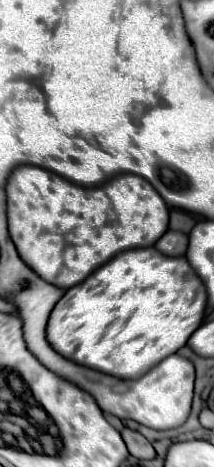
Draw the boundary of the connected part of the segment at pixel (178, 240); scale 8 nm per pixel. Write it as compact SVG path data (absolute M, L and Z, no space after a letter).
M167 231L155 243L155 249L161 251L163 255L171 255L171 257L185 255L185 251L187 251L187 235L181 233L181 231Z

